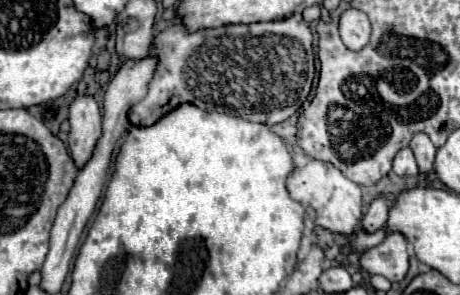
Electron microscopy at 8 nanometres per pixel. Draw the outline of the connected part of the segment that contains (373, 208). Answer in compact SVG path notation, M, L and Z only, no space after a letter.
M375 199L375 201L369 205L369 209L367 209L367 213L363 215L363 219L361 219L363 231L365 231L365 233L375 233L377 229L385 227L387 215L389 215L389 203L387 203L385 199Z

